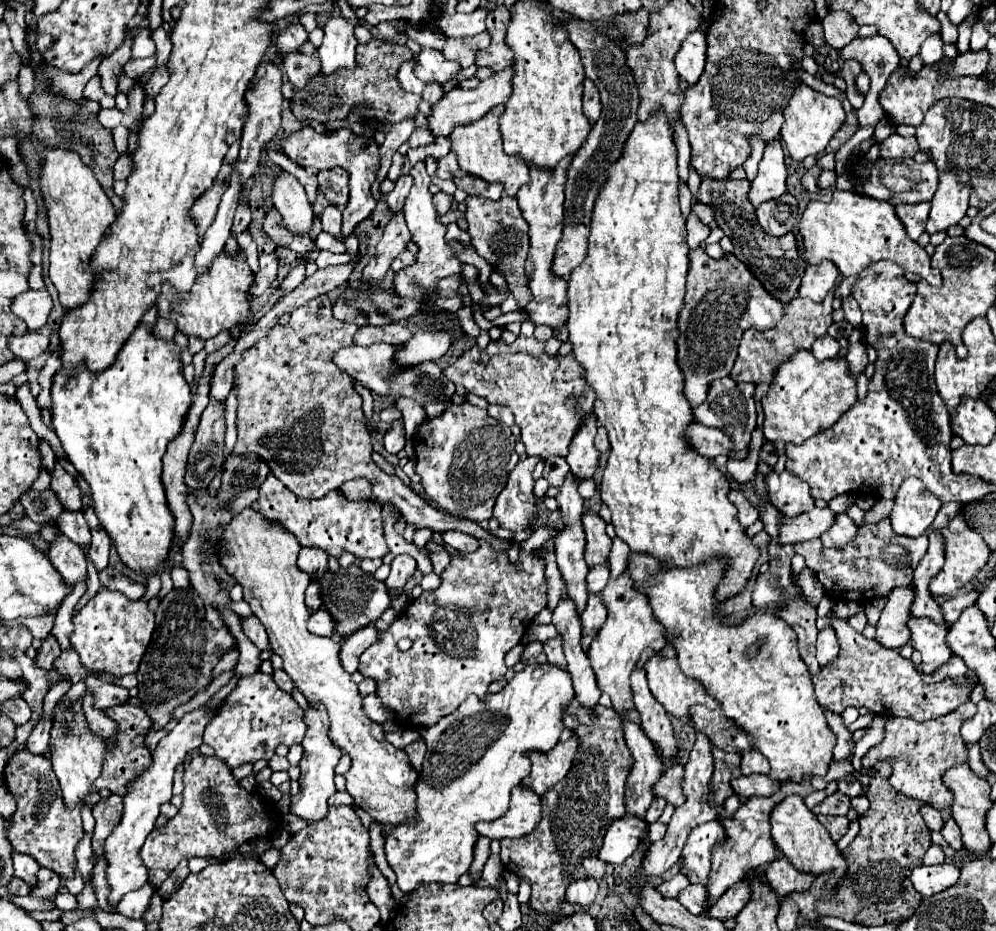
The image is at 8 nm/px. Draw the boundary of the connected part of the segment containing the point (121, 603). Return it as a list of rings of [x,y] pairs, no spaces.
[[[101,585],[87,605],[73,615],[73,633],[69,635],[69,643],[79,653],[83,669],[93,673],[111,673],[115,679],[121,679],[123,675],[137,671],[153,629],[155,615],[143,599],[129,601],[119,591]]]

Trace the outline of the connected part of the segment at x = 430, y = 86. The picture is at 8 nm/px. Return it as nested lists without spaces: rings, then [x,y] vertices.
[[[427,83],[425,89],[423,89],[423,99],[429,101],[431,105],[435,105],[439,99],[443,97],[443,91],[439,87],[439,83]]]

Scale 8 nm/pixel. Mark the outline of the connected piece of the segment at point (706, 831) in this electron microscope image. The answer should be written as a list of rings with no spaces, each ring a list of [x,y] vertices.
[[[709,821],[701,827],[695,827],[687,839],[683,849],[683,867],[681,873],[689,877],[691,883],[705,885],[709,879],[711,851],[717,843],[721,843],[725,831],[719,821]]]

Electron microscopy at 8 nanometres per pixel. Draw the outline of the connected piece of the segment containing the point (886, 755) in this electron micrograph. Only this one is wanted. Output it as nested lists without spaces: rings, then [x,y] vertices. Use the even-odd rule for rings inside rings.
[[[967,700],[959,706],[957,711],[943,715],[941,719],[931,719],[931,721],[913,721],[913,719],[901,719],[901,717],[889,717],[885,725],[885,739],[883,743],[875,745],[869,749],[869,753],[863,757],[863,767],[873,767],[873,763],[881,759],[891,759],[893,761],[893,775],[889,783],[903,795],[927,801],[935,809],[947,809],[953,801],[951,791],[943,785],[941,777],[947,769],[967,763],[965,757],[965,741],[959,735],[959,729],[967,715],[975,715],[976,705]]]

